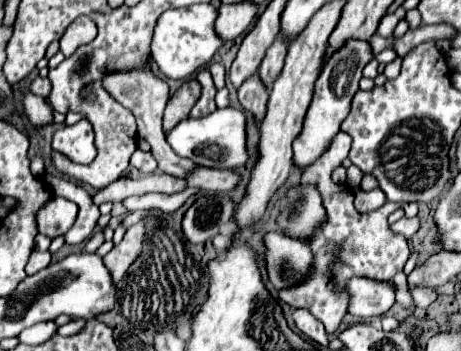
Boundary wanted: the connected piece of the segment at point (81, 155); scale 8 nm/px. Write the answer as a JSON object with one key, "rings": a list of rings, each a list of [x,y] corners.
{"rings":[[[84,119],[76,125],[66,125],[54,133],[52,149],[64,157],[68,157],[74,163],[88,165],[96,157],[96,145],[94,145],[94,131],[92,125]]]}

